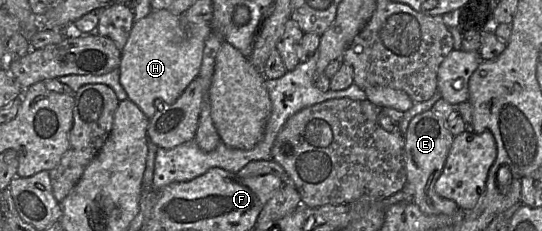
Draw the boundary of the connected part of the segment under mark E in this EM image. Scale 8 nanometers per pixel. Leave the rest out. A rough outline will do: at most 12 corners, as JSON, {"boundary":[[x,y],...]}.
{"boundary":[[432,110],[404,135],[407,183],[427,215],[459,207],[434,188],[454,136]]}

